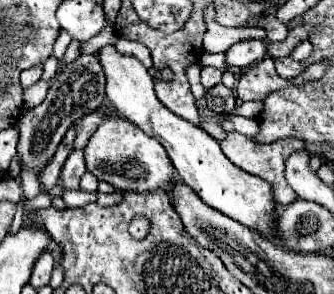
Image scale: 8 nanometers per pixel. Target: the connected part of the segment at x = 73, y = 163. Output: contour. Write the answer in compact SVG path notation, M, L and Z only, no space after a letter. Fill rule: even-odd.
M73 150L69 158L63 164L59 182L63 190L79 190L79 180L87 172L85 160L83 160L83 150Z

